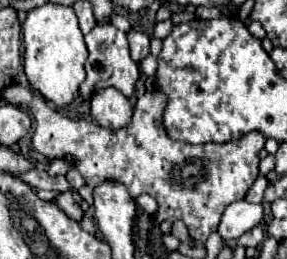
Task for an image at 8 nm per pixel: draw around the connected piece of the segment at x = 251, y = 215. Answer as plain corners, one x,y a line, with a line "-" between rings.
247,200
233,202
223,210
217,232
225,242
237,240
243,232
251,230
261,220
263,220
263,206
261,204
251,204

